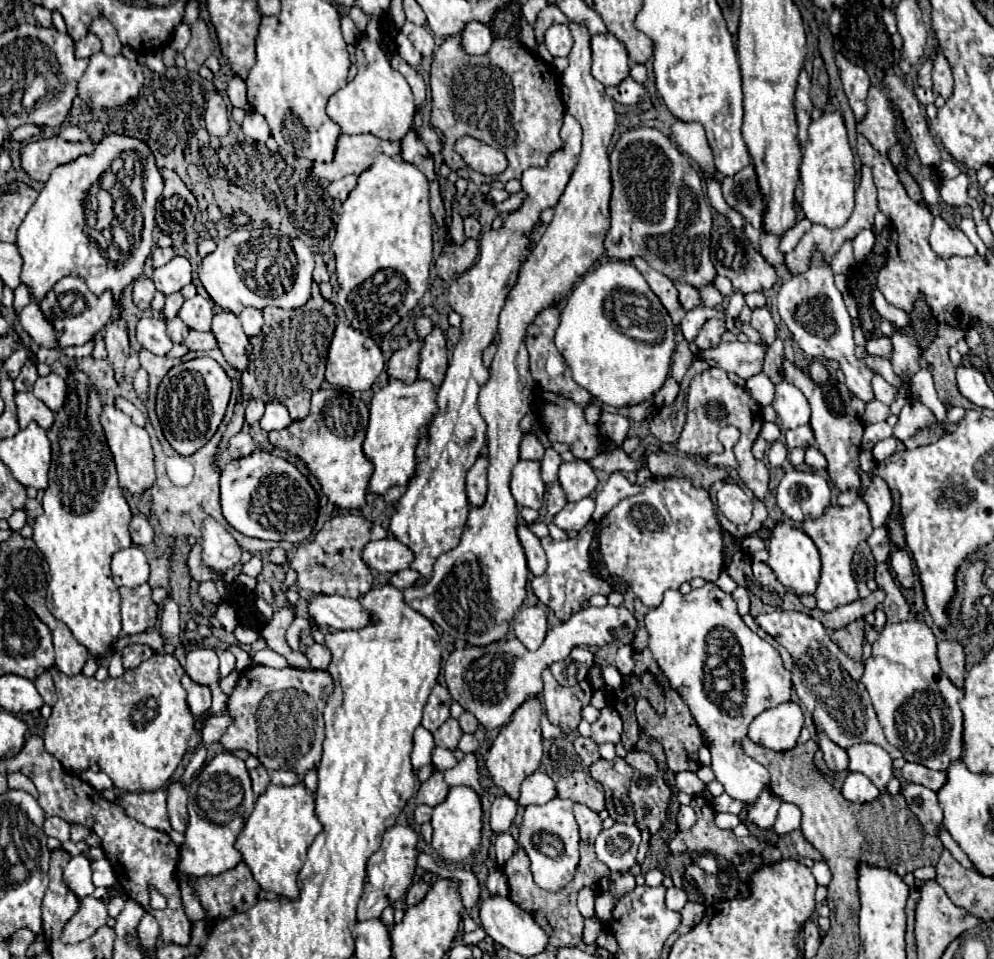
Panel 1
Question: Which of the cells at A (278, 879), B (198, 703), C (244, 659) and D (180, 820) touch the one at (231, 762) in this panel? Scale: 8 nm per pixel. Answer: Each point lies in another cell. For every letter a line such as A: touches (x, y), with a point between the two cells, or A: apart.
A: touches (241, 830)
B: apart
C: apart
D: touches (187, 809)

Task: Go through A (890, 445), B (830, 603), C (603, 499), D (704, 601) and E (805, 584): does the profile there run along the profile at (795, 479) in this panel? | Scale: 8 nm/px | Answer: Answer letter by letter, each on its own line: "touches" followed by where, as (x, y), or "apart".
A: apart
B: touches (816, 518)
C: apart
D: apart
E: touches (791, 521)

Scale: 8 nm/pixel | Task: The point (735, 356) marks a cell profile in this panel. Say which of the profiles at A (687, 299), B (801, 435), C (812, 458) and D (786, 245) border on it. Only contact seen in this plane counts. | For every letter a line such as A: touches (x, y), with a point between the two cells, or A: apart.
A: apart
B: apart
C: apart
D: apart

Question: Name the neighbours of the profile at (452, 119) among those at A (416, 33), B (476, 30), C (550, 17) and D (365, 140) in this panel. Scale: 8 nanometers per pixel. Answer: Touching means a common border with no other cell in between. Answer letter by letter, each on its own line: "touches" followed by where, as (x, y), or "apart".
A: touches (433, 51)
B: touches (470, 53)
C: touches (541, 58)
D: apart

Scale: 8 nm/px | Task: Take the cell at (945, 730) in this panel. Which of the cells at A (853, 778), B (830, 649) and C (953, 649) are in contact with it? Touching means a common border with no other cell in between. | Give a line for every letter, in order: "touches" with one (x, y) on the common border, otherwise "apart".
A: apart
B: touches (877, 715)
C: touches (942, 669)

